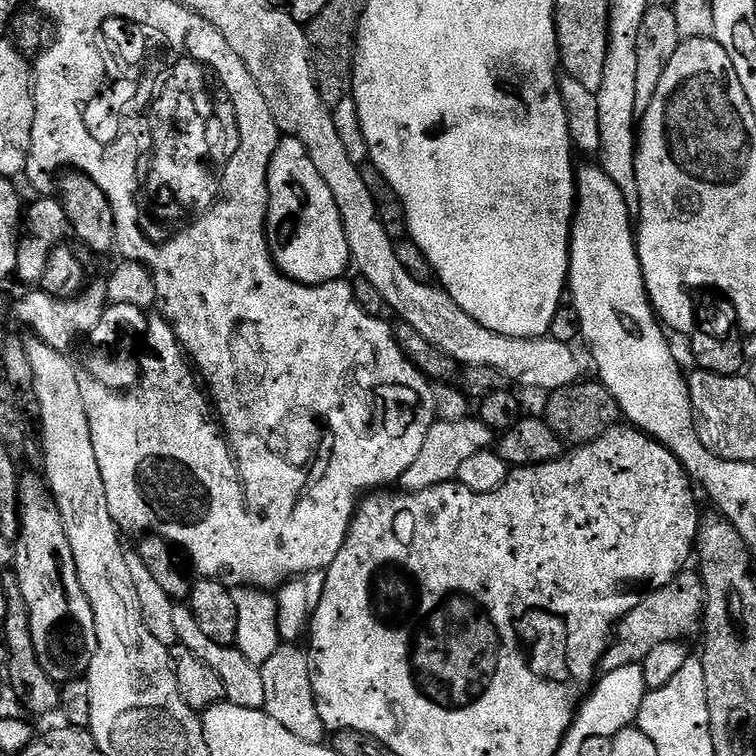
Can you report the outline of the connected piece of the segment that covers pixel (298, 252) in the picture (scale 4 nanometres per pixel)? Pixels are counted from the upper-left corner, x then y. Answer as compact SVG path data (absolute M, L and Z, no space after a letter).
M281 135L269 163L268 190L264 232L277 270L294 282L313 286L341 279L350 268L350 257L340 207L298 138Z

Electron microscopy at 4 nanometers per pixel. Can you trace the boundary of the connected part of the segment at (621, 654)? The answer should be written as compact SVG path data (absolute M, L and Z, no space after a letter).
M696 570L679 572L669 584L641 595L635 606L620 619L608 649L600 658L599 671L613 672L622 670L622 666L643 664L646 654L650 654L654 646L660 646L671 640L684 642L687 641L687 636L692 636L695 632L697 635L701 631L703 618L704 579Z

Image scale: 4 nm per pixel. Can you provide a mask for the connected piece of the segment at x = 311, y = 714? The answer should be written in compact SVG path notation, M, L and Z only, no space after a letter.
M282 646L266 662L259 665L262 674L262 683L266 689L266 702L264 711L270 714L270 718L276 719L294 738L302 738L302 742L322 744L326 740L326 729L318 714L318 702L314 694L314 688L310 686L310 668L308 657L296 646Z

